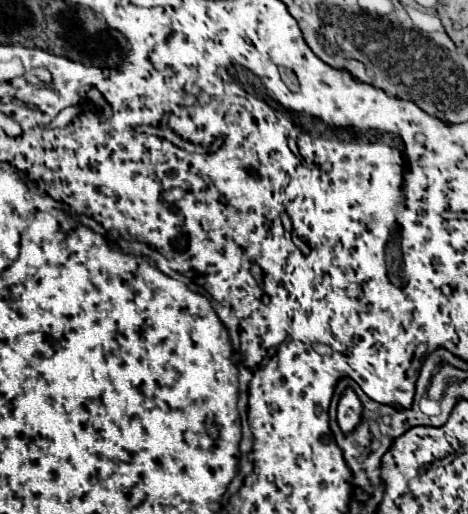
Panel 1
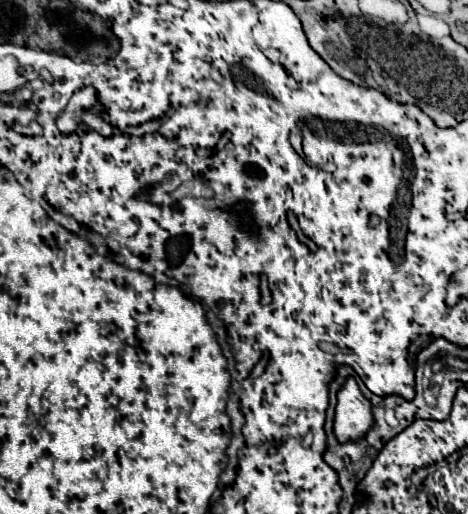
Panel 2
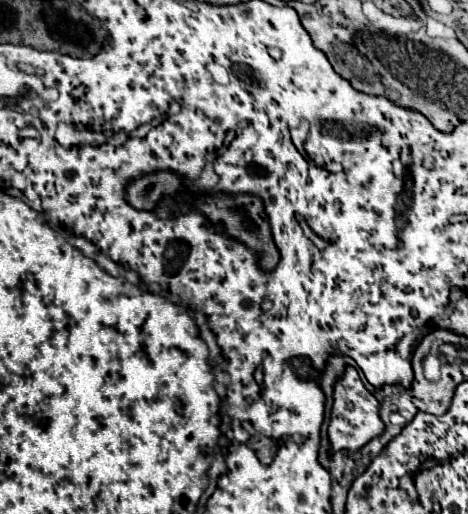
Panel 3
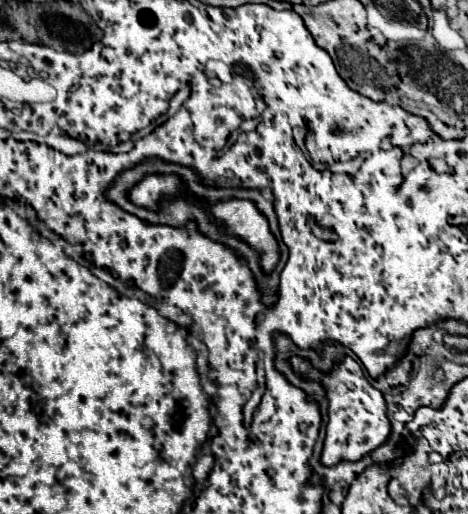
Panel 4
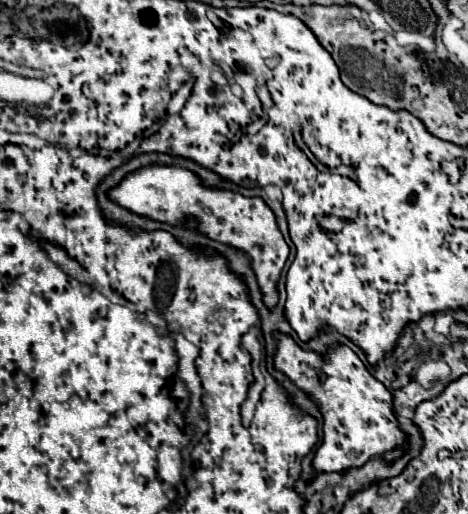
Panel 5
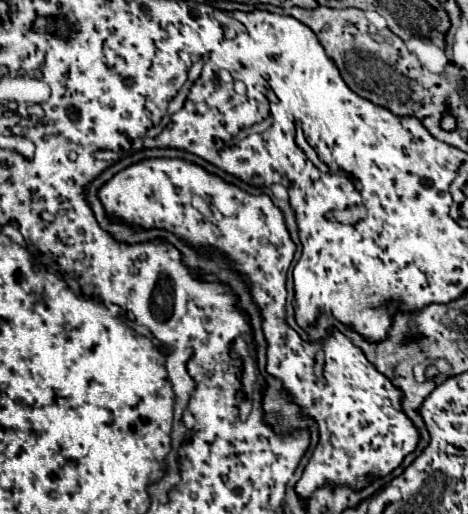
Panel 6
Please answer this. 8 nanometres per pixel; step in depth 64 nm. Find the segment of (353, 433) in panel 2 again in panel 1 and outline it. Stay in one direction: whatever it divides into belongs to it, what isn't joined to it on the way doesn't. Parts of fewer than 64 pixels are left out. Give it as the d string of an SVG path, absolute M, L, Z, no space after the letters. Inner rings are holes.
M352 388L346 389L337 407L337 422L340 430L352 432L352 428L360 424L360 412L362 412L362 402L358 400L356 392Z

